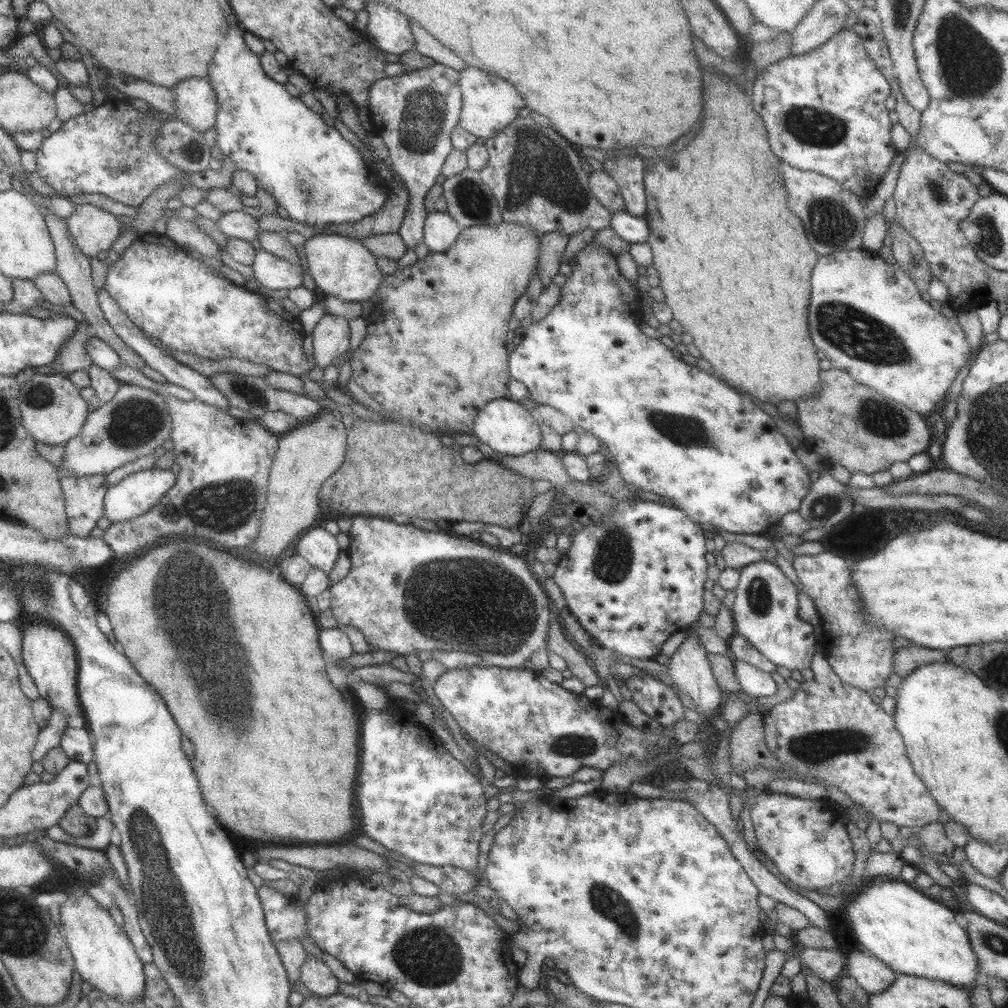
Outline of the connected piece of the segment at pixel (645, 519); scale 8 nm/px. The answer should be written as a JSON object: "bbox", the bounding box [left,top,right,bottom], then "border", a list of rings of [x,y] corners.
{"bbox":[552,499,707,660],"border":[[[632,499],[627,501],[616,501],[614,503],[614,506],[612,506],[612,509],[609,512],[603,512],[601,513],[601,516],[597,523],[591,523],[590,525],[583,525],[582,529],[579,530],[579,532],[575,532],[575,535],[571,537],[570,539],[570,545],[568,546],[568,549],[566,552],[560,557],[560,559],[556,563],[556,569],[552,575],[553,582],[557,584],[557,586],[560,588],[560,591],[562,592],[563,598],[565,599],[566,607],[568,608],[569,612],[573,615],[573,618],[576,619],[576,621],[580,624],[581,628],[585,630],[585,632],[589,635],[591,635],[593,638],[595,638],[596,642],[601,646],[608,648],[611,651],[617,652],[619,654],[624,654],[625,656],[630,656],[631,658],[638,658],[641,660],[651,660],[654,659],[655,656],[660,654],[660,646],[667,640],[667,637],[670,634],[673,634],[673,632],[686,630],[690,622],[697,619],[699,616],[699,613],[702,610],[702,594],[704,591],[703,588],[703,581],[707,578],[707,562],[705,561],[705,558],[703,555],[705,554],[705,539],[703,537],[703,530],[701,527],[699,527],[699,524],[697,524],[695,521],[692,521],[682,510],[679,510],[678,508],[675,508],[673,505],[667,504],[667,502],[660,504],[655,503],[655,501],[645,501],[640,499]]]}

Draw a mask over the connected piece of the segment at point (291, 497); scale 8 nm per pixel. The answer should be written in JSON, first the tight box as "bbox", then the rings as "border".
{"bbox":[251,411,346,558],"border":[[[333,411],[317,413],[310,421],[300,422],[278,437],[278,447],[268,474],[268,491],[259,532],[251,550],[265,558],[276,558],[308,531],[319,512],[317,491],[344,459],[346,430]]]}

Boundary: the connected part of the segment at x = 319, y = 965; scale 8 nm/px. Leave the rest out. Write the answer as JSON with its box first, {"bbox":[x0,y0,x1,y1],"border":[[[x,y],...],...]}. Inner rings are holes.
{"bbox":[299,954,338,997],"border":[[[307,954],[299,972],[299,981],[312,995],[328,997],[337,993],[338,980],[323,961]]]}

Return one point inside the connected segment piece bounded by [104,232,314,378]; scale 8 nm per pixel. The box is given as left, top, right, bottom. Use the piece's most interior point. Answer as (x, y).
(168, 295)

